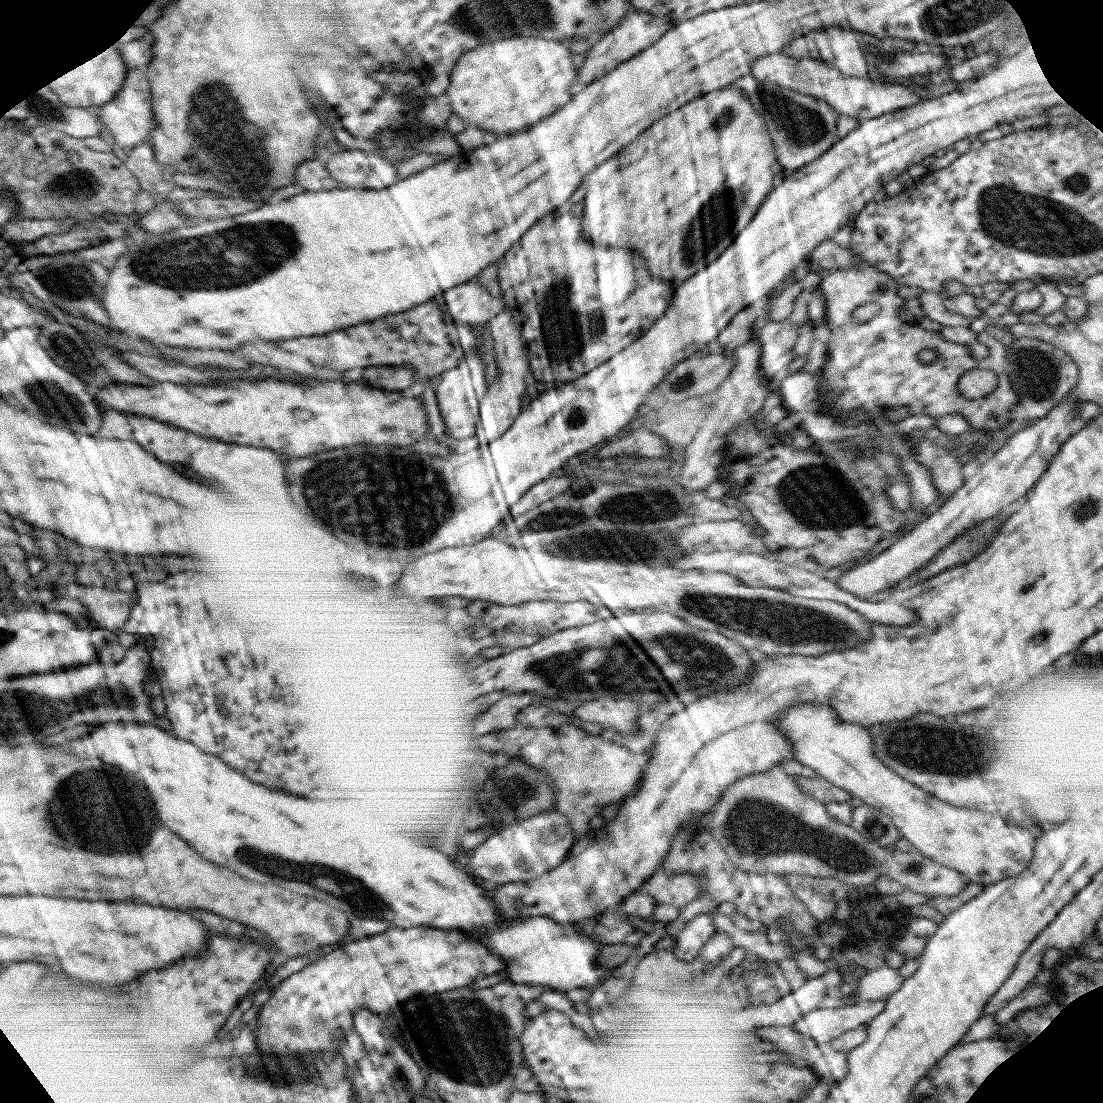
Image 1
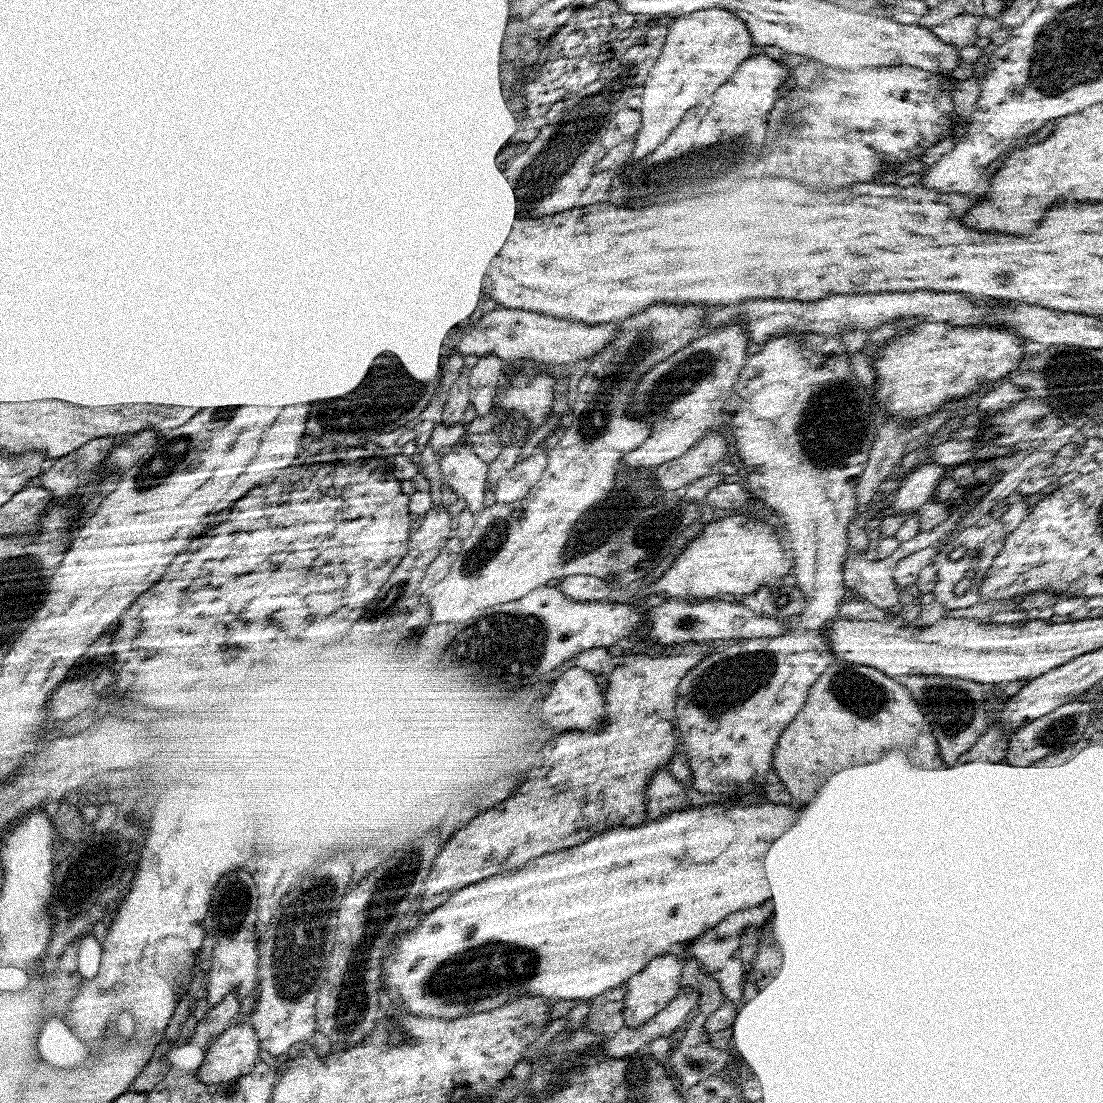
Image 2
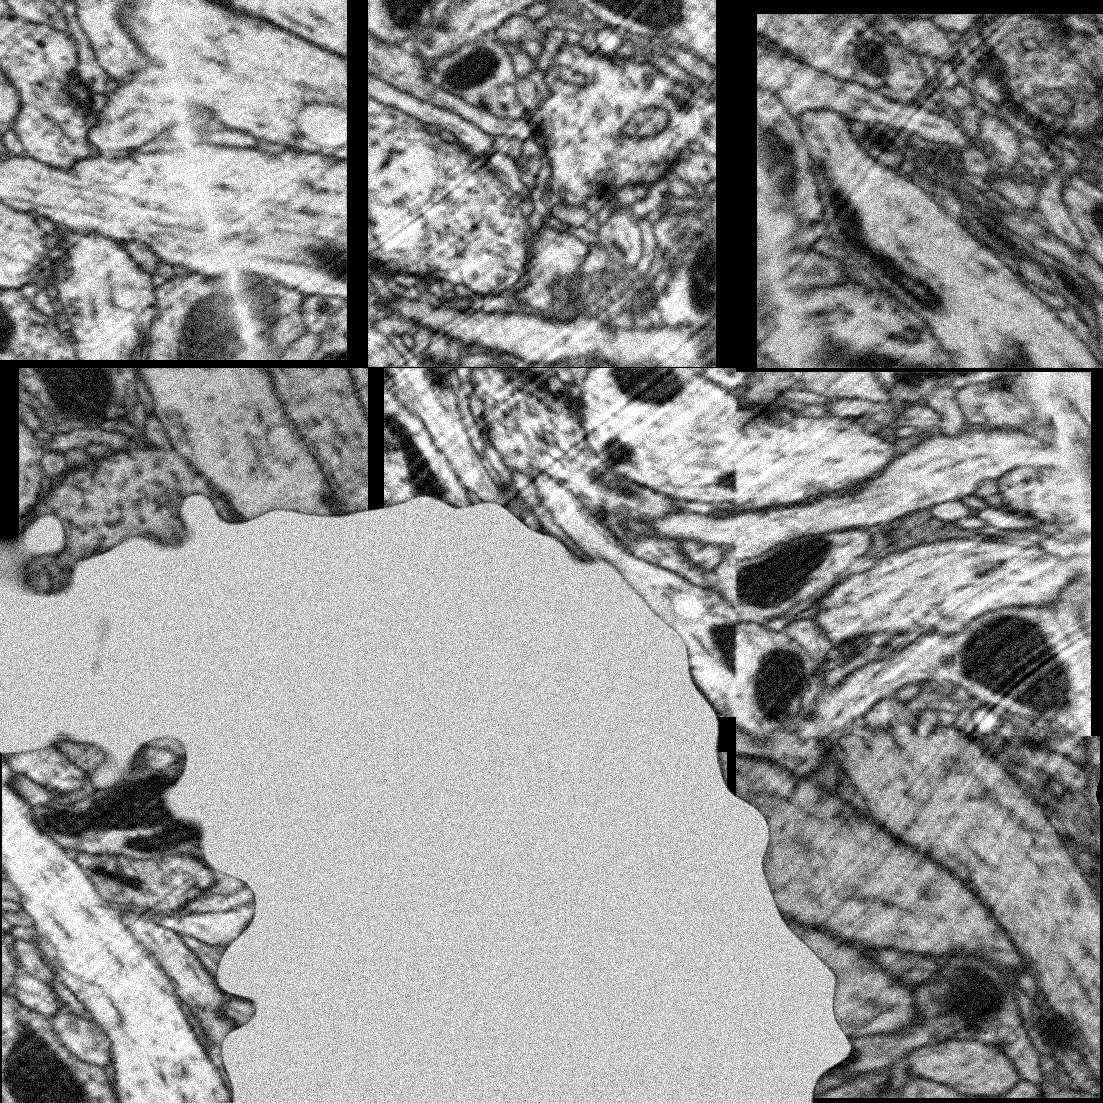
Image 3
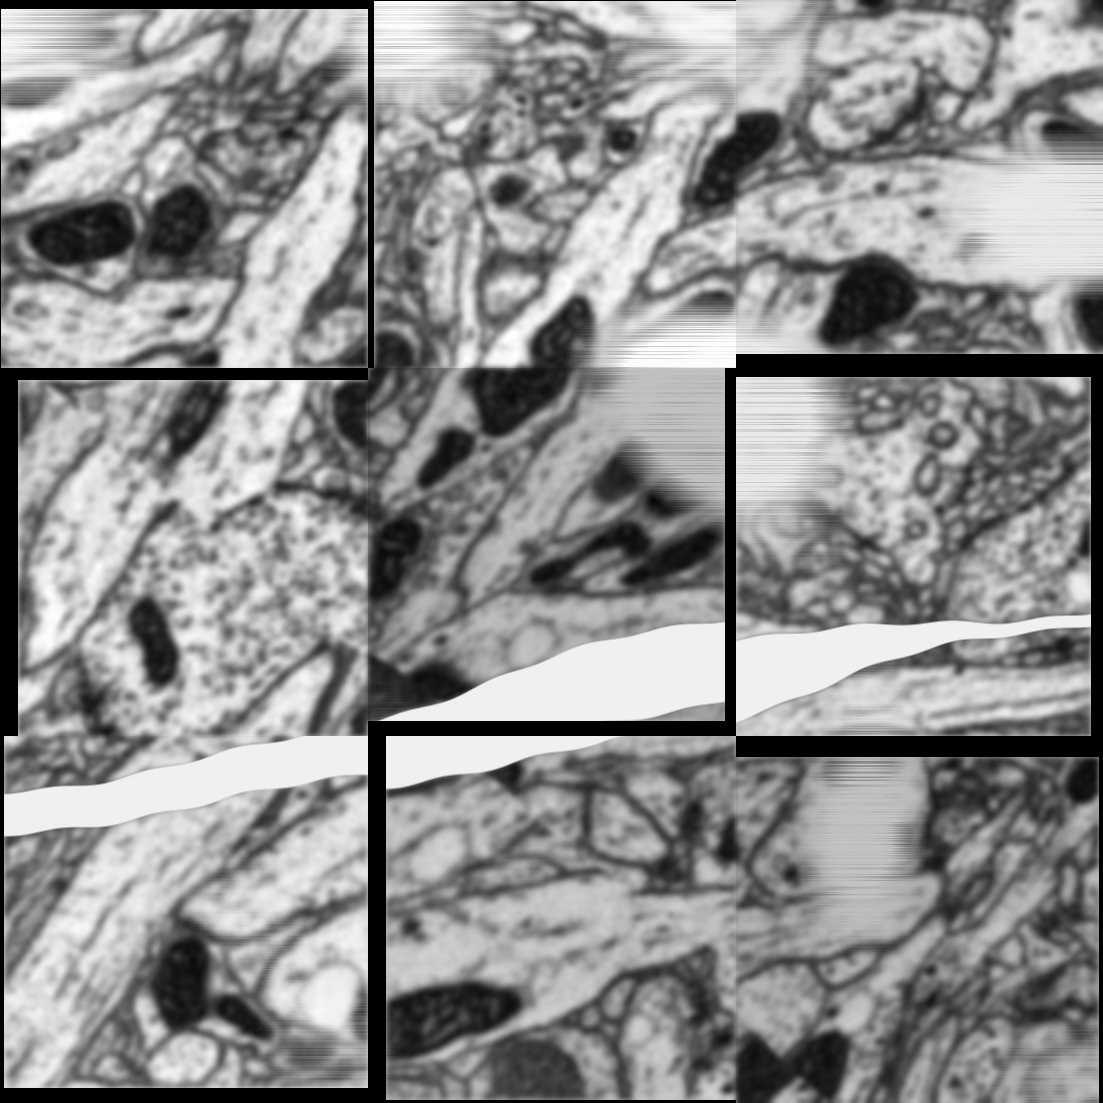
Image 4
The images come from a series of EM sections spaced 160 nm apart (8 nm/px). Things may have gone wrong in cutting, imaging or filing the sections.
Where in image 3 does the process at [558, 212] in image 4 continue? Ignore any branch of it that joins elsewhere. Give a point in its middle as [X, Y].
[86, 378]

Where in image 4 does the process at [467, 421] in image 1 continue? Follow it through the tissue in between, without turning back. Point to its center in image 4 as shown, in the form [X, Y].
[620, 833]

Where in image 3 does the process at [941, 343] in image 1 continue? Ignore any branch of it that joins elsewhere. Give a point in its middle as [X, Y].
[584, 131]

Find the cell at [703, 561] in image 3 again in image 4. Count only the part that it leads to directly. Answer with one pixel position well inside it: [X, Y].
[849, 966]

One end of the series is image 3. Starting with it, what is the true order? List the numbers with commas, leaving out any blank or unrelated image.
3, 4, 1, 2

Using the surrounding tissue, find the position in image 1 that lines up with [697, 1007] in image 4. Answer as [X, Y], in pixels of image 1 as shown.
[402, 120]

